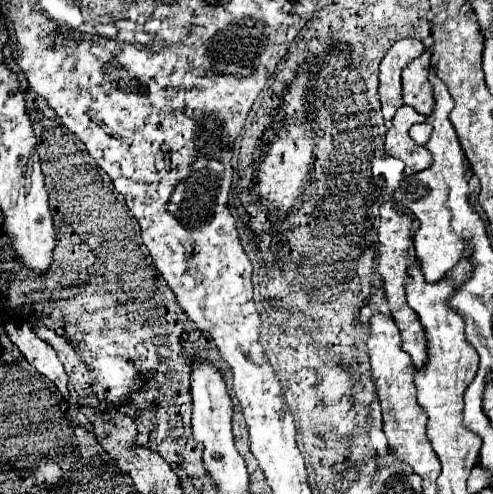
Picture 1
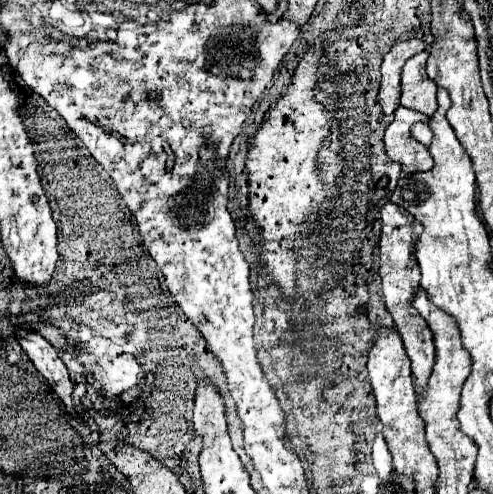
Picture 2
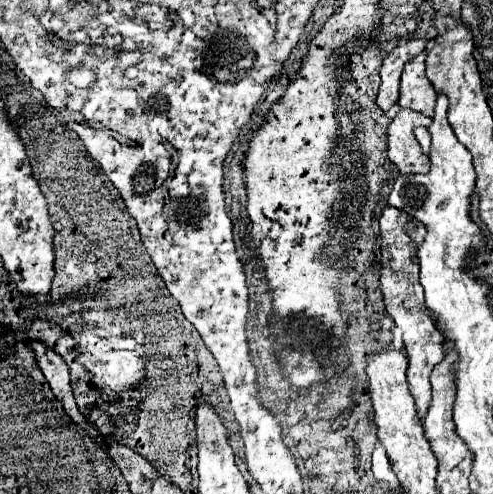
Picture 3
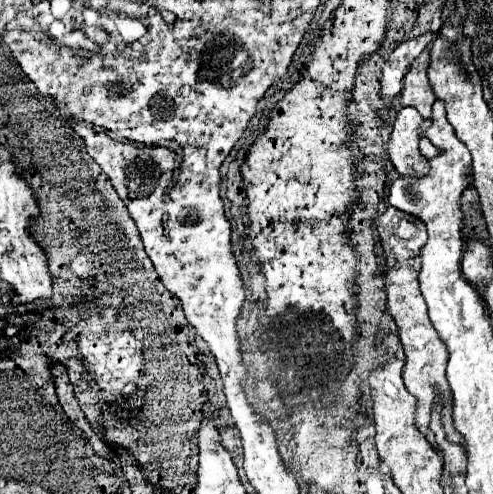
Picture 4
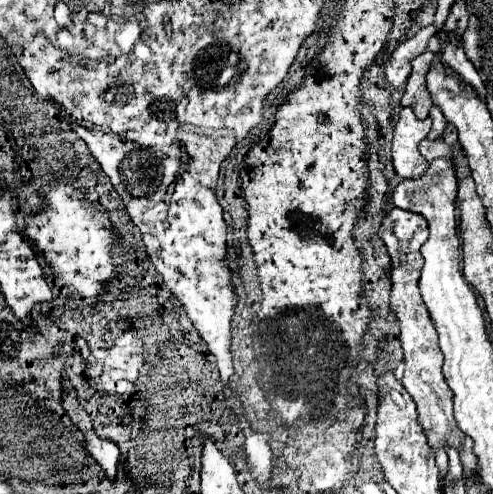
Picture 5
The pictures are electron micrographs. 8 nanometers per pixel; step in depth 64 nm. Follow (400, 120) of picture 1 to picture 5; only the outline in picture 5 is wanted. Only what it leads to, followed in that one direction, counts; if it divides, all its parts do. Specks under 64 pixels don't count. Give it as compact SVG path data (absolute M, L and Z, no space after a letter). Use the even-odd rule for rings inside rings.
M402 108L392 138L392 160L394 170L400 178L420 178L426 172L428 162L418 152L418 144L430 134L430 130L430 118L418 120L412 108Z

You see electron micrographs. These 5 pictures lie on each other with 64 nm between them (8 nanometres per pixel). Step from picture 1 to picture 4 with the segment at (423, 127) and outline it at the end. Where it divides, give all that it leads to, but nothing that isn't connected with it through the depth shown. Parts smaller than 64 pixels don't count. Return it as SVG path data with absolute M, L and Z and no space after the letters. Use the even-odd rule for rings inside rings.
M420 134L419 150L420 154L422 154L424 158L428 158L428 160L430 160L432 156L440 154L440 150L438 150L438 148L436 148L423 134Z

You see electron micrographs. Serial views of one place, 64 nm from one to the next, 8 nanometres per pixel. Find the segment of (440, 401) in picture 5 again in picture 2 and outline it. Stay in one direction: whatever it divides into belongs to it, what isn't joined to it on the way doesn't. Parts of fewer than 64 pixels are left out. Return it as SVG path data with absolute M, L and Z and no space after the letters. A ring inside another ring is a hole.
M388 202L382 210L382 236L380 236L380 278L382 278L382 294L388 312L394 318L396 330L402 336L406 354L412 360L412 380L416 386L416 392L420 394L424 388L428 388L428 376L430 370L436 362L436 344L434 344L434 334L426 320L416 312L412 306L412 298L420 290L420 268L416 264L414 248L416 242L422 234L422 224L410 214L404 212L400 206Z

